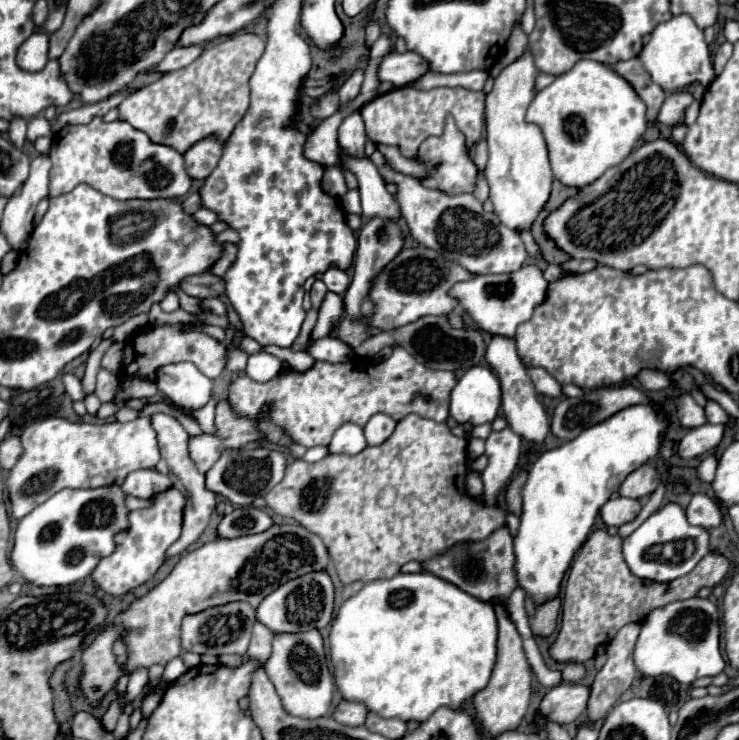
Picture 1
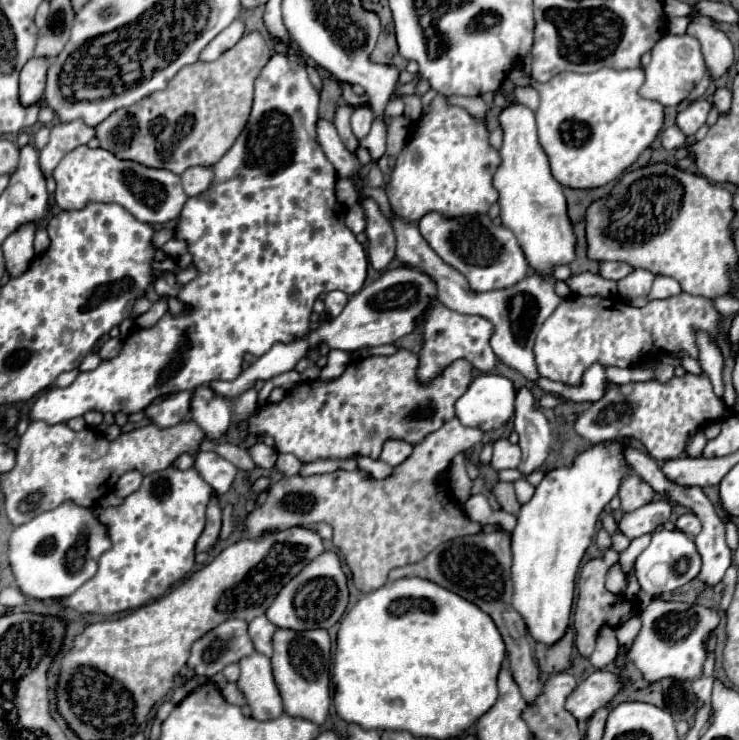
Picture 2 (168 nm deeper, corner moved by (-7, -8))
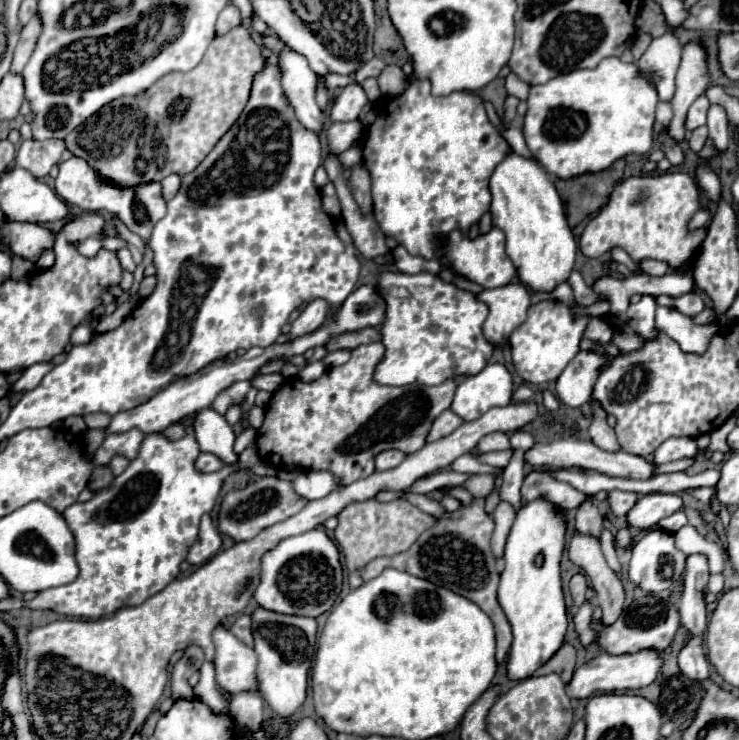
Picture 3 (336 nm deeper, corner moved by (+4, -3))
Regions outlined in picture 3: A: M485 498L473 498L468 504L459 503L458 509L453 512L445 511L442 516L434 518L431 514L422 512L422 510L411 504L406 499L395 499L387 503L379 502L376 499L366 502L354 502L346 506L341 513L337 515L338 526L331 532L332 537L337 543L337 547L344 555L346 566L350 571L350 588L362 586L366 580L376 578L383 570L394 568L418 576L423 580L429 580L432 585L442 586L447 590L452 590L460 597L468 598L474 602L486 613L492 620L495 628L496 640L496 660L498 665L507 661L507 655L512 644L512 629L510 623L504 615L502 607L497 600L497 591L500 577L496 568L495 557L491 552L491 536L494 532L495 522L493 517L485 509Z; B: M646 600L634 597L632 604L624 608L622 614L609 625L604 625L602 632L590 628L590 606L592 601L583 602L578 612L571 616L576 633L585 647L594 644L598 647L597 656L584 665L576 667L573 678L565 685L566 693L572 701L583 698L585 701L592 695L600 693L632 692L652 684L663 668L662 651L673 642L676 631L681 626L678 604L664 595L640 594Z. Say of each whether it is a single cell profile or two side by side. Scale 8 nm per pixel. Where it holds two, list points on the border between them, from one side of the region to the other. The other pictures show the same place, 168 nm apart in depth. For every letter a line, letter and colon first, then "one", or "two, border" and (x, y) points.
A: two, border (435, 518), (435, 522), (403, 551), (378, 556), (363, 565), (358, 570), (363, 581)
B: two, border (598, 650), (618, 654), (652, 647), (661, 651)

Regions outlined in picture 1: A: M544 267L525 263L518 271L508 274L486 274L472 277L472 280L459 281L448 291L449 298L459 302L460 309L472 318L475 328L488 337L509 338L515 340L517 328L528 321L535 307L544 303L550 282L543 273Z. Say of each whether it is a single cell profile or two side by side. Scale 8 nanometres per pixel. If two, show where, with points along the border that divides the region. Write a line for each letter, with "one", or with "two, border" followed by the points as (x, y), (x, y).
A: one

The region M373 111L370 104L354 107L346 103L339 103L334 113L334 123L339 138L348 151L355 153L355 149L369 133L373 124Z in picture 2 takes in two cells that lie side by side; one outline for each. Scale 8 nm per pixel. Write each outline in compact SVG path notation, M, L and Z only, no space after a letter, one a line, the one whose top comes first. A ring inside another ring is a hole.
M343 102L339 103L334 113L334 120L331 121L334 123L337 134L339 134L339 138L343 141L345 147L347 147L348 151L354 153L357 146L360 145L360 141L353 135L350 127L350 118L355 108Z
M363 104L361 107L356 107L350 118L350 127L353 135L358 141L362 141L369 133L373 124L373 111L370 104Z

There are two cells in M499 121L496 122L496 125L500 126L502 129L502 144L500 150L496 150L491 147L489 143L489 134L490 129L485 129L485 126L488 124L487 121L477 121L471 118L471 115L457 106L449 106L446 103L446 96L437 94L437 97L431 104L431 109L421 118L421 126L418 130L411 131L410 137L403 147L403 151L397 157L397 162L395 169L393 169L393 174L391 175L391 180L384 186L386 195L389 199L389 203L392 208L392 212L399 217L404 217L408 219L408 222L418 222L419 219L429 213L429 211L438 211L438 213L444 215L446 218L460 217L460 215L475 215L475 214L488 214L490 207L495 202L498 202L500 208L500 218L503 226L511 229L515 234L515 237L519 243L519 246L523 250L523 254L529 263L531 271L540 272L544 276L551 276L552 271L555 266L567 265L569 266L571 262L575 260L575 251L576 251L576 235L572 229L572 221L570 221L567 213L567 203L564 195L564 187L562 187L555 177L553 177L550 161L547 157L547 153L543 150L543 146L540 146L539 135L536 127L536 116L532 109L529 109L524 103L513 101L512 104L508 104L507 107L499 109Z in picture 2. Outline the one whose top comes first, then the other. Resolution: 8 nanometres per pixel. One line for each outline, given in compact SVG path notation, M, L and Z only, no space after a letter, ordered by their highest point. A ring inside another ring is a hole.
M437 94L431 109L421 118L418 130L411 131L410 137L397 157L391 180L384 186L392 212L408 222L418 222L429 213L438 211L446 218L460 215L488 214L490 207L498 202L498 191L492 185L493 175L501 159L498 150L489 143L490 129L485 129L487 121L477 121L457 106L449 106L446 96Z
M513 101L512 104L508 104L507 107L499 109L497 112L499 121L496 122L496 125L502 129L502 144L498 150L501 162L493 175L492 185L498 191L501 222L515 234L531 271L551 276L555 266L569 266L576 257L576 235L567 213L564 187L553 177L547 153L543 150L543 146L540 146L536 116L532 109L529 109L524 103Z

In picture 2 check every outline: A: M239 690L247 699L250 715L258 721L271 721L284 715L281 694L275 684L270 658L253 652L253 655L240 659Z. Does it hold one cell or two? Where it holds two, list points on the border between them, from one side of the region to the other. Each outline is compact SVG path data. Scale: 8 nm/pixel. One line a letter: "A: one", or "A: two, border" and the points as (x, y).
A: one

